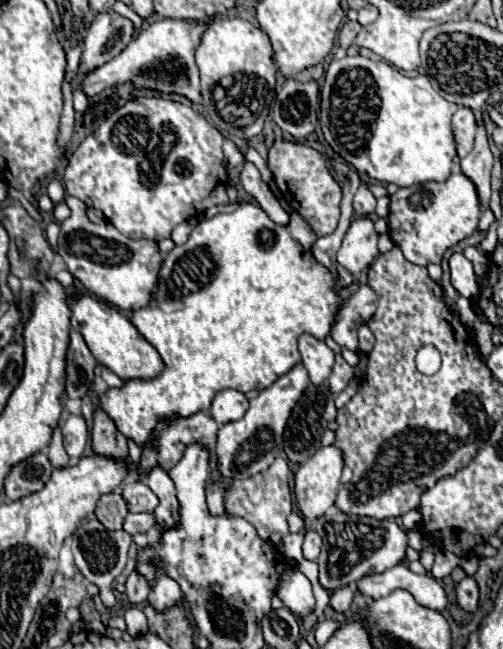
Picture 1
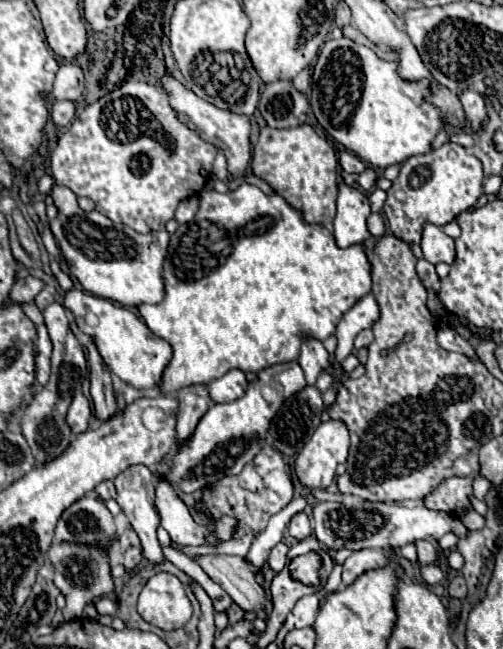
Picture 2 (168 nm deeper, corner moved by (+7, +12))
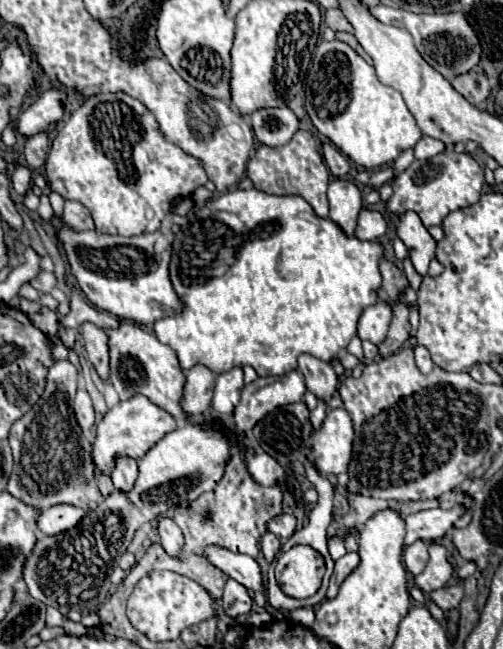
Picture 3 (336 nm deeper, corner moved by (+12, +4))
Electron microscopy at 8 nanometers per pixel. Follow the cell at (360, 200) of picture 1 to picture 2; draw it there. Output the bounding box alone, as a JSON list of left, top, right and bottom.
[339,152,367,174]

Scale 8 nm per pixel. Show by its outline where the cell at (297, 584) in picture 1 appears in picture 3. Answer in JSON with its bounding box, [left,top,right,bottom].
[260,532,280,562]

